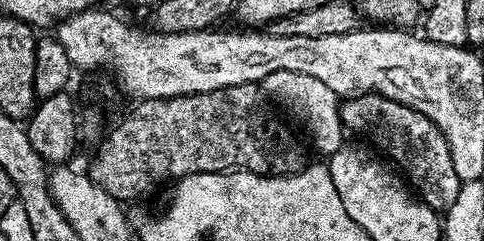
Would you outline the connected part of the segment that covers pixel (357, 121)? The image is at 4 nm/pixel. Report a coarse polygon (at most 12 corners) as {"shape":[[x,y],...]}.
{"shape":[[374,92],[342,103],[344,127],[390,159],[424,204],[461,185],[447,137]]}

